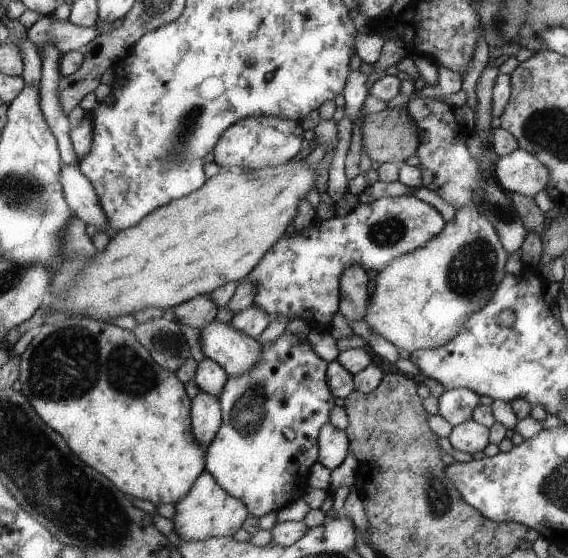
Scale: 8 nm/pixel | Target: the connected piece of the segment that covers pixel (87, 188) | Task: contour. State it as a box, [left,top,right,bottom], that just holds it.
[61,162,111,234]

